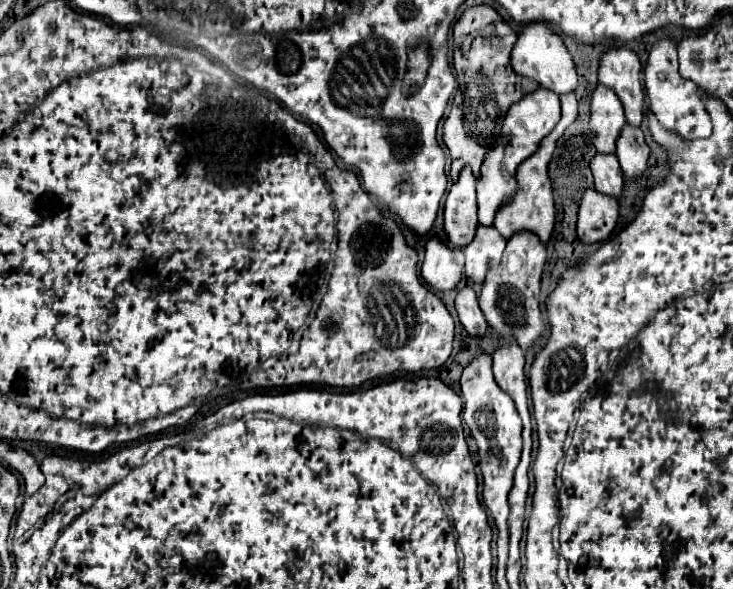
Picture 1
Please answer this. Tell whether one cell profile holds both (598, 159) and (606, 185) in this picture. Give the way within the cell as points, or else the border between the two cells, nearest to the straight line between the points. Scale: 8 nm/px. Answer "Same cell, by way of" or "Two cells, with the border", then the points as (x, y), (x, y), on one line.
Same cell, by way of (601, 173)

